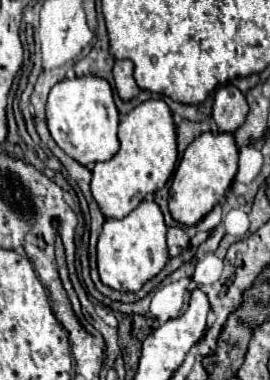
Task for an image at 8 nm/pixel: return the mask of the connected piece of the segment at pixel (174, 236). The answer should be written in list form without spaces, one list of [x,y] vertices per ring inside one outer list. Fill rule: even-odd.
[[[173,226],[167,230],[167,246],[169,246],[169,256],[175,258],[189,246],[189,236],[181,226]]]

